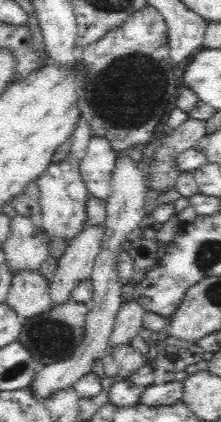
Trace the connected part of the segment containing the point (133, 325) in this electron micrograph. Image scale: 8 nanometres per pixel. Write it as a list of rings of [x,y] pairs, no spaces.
[[[134,299],[122,302],[115,317],[108,347],[130,342],[143,327],[144,313],[146,312],[146,309]]]

